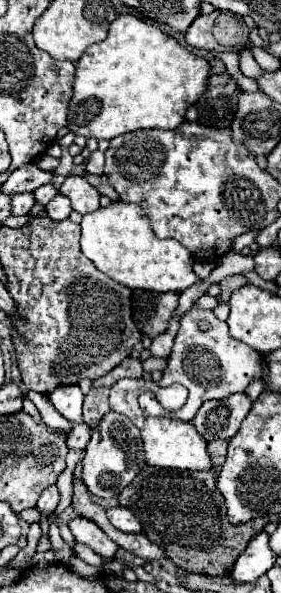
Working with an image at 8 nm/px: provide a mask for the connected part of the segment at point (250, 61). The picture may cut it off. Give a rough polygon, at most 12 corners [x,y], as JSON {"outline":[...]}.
{"outline":[[246,49],[239,54],[239,68],[254,80],[263,71]]}

